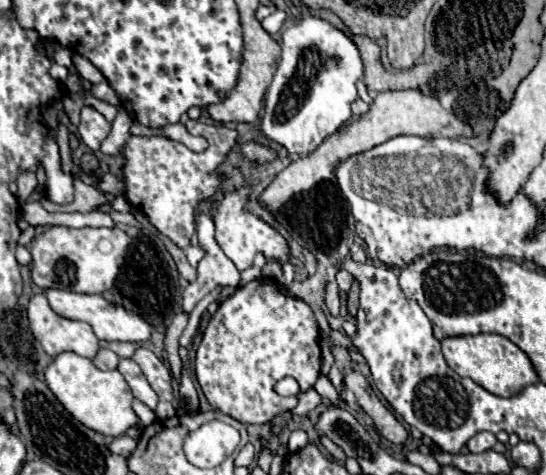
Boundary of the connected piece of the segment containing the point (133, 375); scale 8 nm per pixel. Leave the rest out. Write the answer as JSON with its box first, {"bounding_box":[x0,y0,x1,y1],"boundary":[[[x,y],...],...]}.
{"bounding_box":[118,359,158,409],"boundary":[[[120,359],[118,371],[124,375],[124,379],[126,379],[126,383],[130,385],[134,397],[140,399],[142,403],[146,403],[150,409],[156,409],[158,397],[156,397],[154,389],[148,385],[148,381],[146,381],[144,373],[140,371],[140,367],[138,367],[132,359]]]}

